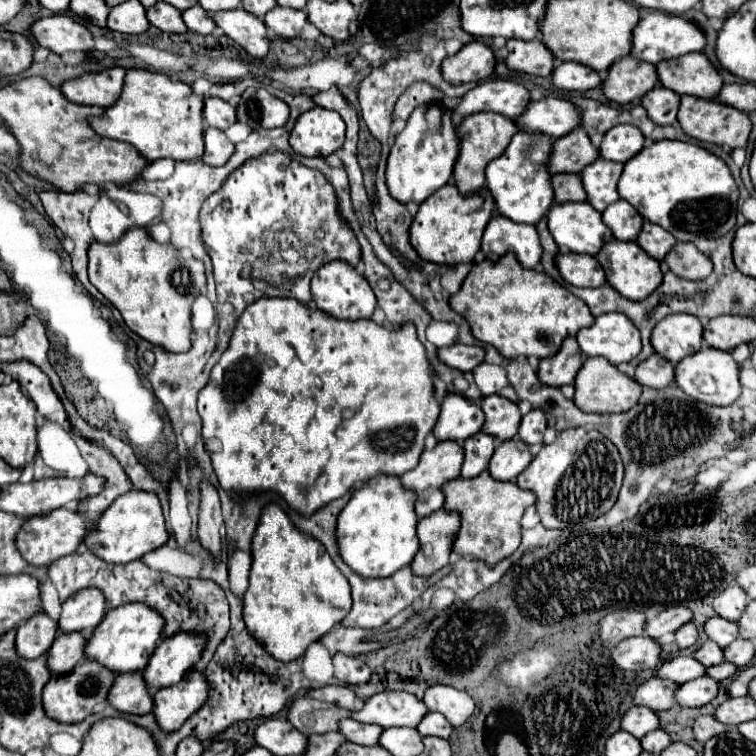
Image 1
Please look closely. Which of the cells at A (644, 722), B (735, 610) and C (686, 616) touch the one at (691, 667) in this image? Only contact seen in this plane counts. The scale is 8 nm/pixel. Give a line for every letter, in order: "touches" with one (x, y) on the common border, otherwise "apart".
A: apart
B: apart
C: apart

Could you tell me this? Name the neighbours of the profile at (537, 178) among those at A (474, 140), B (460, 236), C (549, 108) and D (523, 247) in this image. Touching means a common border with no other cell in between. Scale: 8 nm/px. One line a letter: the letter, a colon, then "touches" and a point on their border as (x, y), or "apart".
A: touches (497, 156)
B: touches (492, 197)
C: touches (537, 132)
D: touches (514, 220)

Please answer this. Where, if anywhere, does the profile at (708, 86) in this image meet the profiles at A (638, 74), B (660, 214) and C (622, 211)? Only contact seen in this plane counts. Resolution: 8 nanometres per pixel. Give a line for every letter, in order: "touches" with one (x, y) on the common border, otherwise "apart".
A: touches (657, 74)
B: apart
C: apart

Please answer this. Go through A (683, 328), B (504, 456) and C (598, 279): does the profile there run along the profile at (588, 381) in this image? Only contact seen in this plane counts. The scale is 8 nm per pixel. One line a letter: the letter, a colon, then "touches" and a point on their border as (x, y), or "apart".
A: apart
B: apart
C: apart

